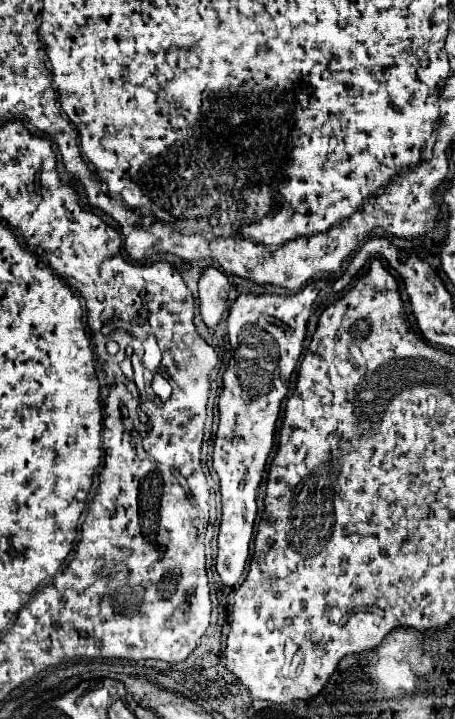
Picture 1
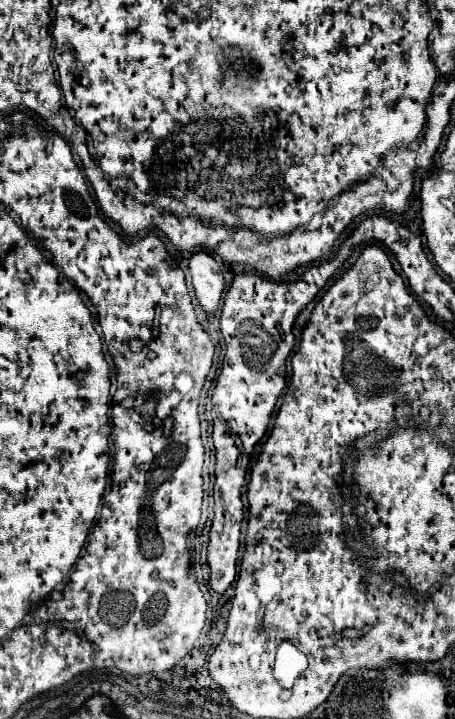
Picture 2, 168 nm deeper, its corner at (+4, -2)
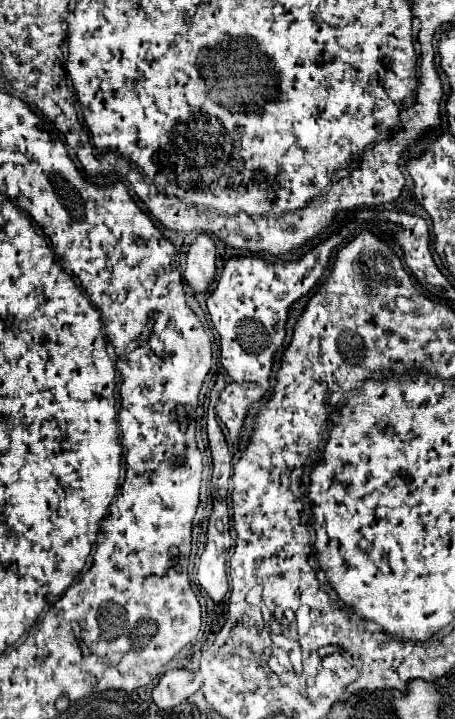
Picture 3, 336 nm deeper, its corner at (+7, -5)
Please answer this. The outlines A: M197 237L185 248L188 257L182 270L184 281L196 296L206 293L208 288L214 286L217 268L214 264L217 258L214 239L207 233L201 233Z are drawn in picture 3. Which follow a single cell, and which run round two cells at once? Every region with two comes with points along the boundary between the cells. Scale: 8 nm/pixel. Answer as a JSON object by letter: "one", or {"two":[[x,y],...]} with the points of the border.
{"A":"one"}

